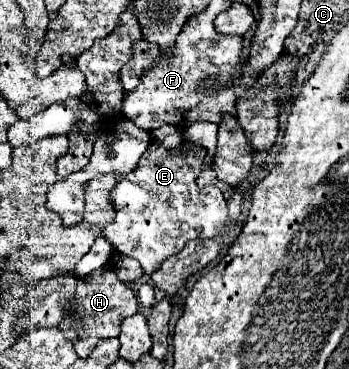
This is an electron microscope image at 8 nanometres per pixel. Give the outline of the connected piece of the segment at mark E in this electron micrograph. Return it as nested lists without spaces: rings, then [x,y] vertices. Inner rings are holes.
[[[151,143],[147,153],[143,153],[143,157],[139,159],[139,165],[131,173],[123,173],[117,177],[117,185],[111,191],[115,219],[111,225],[105,227],[105,237],[119,253],[135,257],[147,275],[151,275],[157,269],[157,265],[161,265],[167,257],[177,255],[187,241],[217,237],[229,221],[227,201],[223,193],[215,185],[197,185],[197,175],[201,173],[205,155],[207,149],[195,143],[181,143],[175,149],[165,149],[159,143]]]

